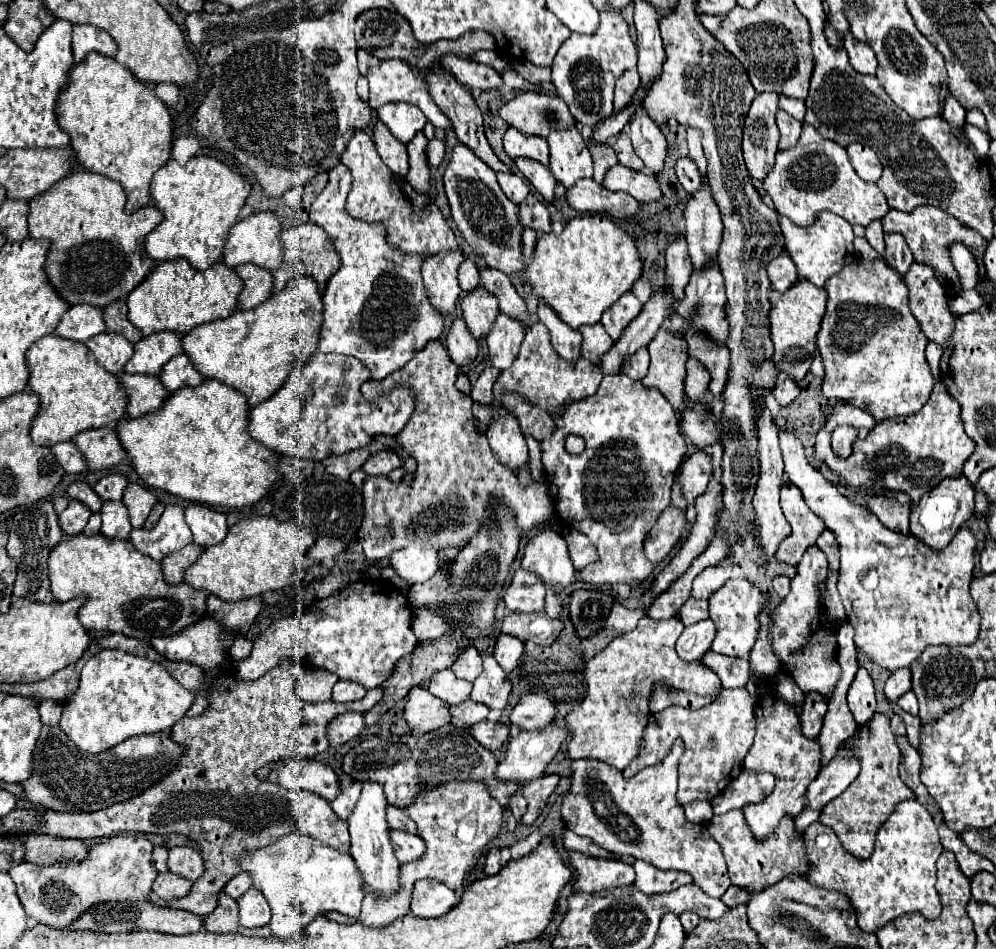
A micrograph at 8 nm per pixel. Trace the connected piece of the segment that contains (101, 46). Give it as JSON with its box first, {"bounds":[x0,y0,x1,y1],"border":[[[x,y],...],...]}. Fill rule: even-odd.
{"bounds":[73,23,117,63],"border":[[[83,23],[73,25],[73,57],[75,57],[75,63],[83,61],[83,57],[89,51],[97,51],[101,55],[115,57],[117,45],[109,33],[105,33],[103,29],[99,29],[95,25],[83,25]]]}

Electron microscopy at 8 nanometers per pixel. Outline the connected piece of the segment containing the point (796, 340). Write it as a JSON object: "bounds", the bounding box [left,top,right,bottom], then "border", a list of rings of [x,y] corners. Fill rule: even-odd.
{"bounds":[769,281,827,381],"border":[[[797,281],[789,291],[783,295],[777,291],[771,291],[771,311],[769,311],[769,323],[771,323],[771,341],[775,345],[775,367],[783,373],[787,373],[791,379],[799,381],[809,371],[813,353],[815,353],[815,335],[819,331],[823,313],[825,313],[827,293],[825,289],[815,287],[807,281]]]}

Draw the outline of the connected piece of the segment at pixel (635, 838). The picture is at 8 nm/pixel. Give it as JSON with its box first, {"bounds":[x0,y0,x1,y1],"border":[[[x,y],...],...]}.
{"bounds":[561,743,731,897],"border":[[[675,743],[667,759],[645,767],[643,775],[633,775],[631,779],[625,779],[621,771],[599,759],[569,761],[571,787],[563,797],[561,815],[567,829],[589,837],[603,849],[617,855],[631,855],[657,869],[687,871],[693,883],[707,895],[721,897],[731,885],[723,851],[711,839],[705,825],[687,823],[683,807],[675,801],[679,755],[683,755],[683,743]]]}

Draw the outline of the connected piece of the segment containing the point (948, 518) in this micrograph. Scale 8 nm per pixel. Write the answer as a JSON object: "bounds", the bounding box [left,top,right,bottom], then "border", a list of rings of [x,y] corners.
{"bounds":[911,477,973,549],"border":[[[965,477],[943,479],[937,487],[923,493],[919,503],[911,505],[911,533],[931,549],[943,549],[957,529],[973,515],[973,487]]]}

